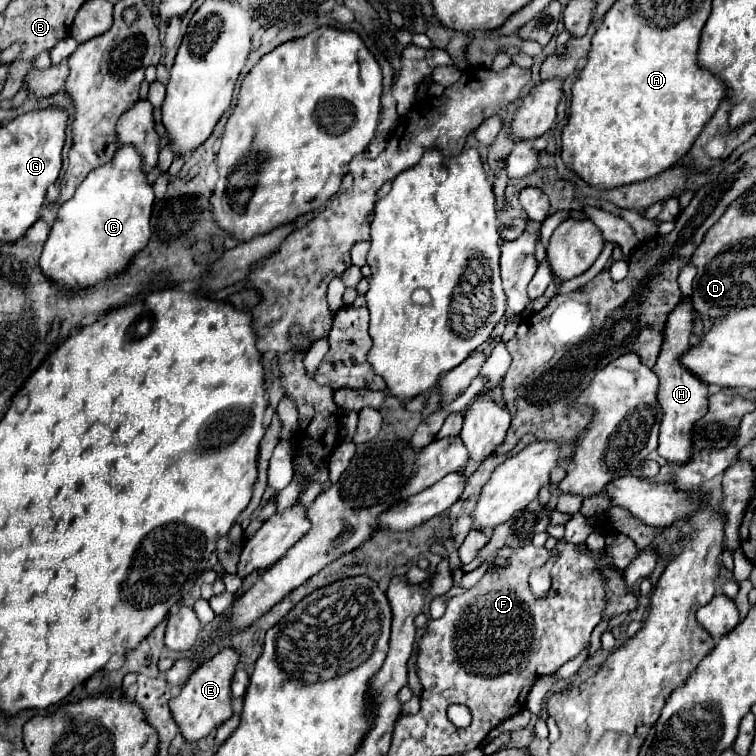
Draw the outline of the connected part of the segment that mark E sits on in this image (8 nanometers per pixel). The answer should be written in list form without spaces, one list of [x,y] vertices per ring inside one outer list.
[[[233,648],[219,650],[213,658],[203,662],[187,680],[179,696],[171,700],[171,714],[175,716],[175,722],[181,728],[181,734],[187,740],[199,740],[211,734],[219,724],[229,720],[233,716],[231,708],[231,680],[239,664],[239,652]]]

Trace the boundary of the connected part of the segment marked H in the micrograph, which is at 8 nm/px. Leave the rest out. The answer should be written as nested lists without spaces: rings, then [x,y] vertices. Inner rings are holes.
[[[687,298],[687,300],[681,300],[681,304],[677,304],[669,312],[661,352],[653,366],[653,372],[659,378],[657,400],[663,408],[657,452],[667,462],[675,462],[675,464],[677,462],[683,464],[689,460],[689,456],[691,456],[691,428],[693,428],[695,420],[699,420],[699,416],[703,416],[707,412],[707,394],[709,394],[707,384],[679,362],[681,356],[687,354],[687,350],[691,350],[689,338],[693,334],[693,328],[695,328],[695,308],[693,308],[691,298]]]

